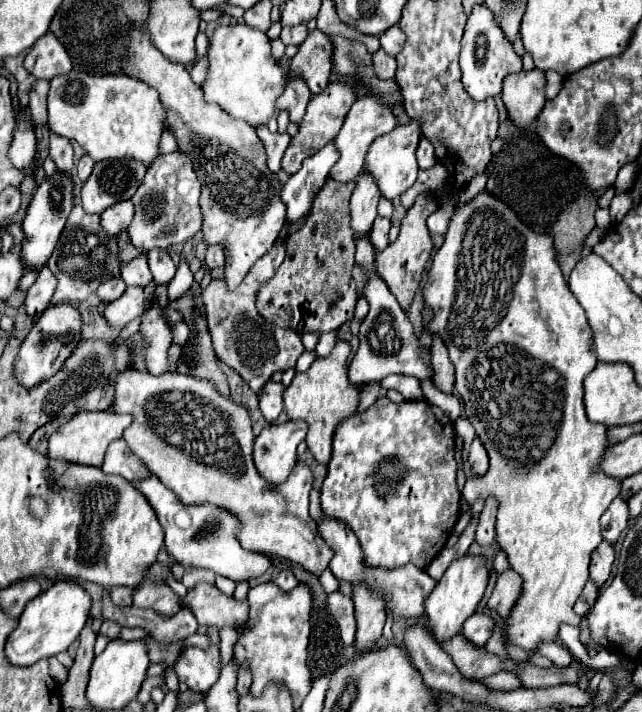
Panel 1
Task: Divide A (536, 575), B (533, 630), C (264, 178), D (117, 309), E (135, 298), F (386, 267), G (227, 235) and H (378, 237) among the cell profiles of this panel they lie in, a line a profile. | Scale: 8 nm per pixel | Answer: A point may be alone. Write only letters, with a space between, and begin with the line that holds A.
A B
C G
D E
F
H

